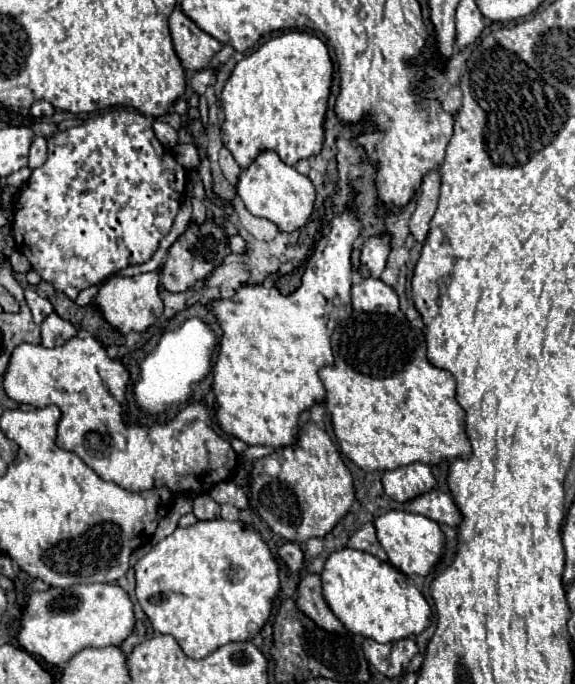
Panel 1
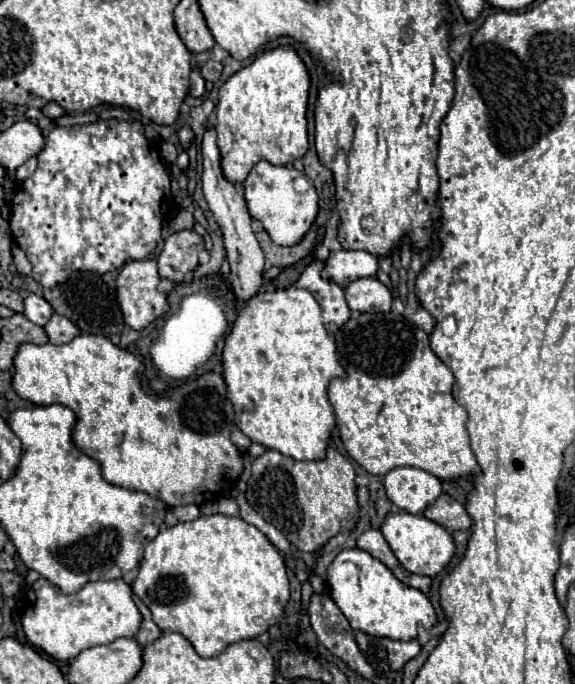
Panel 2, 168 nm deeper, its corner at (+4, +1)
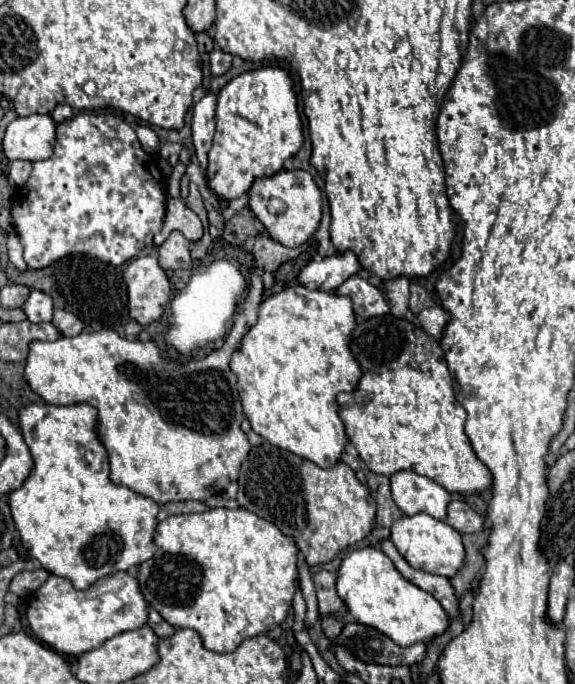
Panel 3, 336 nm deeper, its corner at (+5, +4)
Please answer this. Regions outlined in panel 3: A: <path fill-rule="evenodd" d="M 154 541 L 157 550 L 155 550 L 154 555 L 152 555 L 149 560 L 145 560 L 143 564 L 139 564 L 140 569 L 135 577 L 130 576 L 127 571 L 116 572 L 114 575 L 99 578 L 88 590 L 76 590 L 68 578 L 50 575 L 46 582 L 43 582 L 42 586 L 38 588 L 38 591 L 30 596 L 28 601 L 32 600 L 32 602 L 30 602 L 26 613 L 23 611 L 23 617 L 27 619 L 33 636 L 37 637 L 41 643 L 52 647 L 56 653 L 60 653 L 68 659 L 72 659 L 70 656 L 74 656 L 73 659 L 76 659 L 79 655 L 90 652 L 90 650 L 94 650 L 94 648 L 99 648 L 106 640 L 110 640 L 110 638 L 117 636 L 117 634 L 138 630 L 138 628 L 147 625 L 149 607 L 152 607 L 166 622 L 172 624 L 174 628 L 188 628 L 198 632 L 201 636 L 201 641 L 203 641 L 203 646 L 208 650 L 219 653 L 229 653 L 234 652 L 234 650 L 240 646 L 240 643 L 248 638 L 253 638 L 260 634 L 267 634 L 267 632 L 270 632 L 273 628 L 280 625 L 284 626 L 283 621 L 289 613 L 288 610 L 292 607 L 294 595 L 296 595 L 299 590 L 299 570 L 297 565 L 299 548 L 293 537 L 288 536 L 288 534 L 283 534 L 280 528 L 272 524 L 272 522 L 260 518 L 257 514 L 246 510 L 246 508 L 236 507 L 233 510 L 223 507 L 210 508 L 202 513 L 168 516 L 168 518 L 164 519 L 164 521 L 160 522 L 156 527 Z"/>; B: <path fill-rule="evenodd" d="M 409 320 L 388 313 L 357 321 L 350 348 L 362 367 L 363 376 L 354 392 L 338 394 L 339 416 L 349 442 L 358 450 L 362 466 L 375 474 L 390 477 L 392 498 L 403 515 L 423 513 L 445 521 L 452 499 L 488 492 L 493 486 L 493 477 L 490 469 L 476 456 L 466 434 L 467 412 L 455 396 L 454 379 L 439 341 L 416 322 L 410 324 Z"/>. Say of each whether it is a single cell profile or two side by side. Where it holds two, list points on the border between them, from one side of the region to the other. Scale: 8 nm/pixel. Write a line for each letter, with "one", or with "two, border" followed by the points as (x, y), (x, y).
A: two, border (135, 576), (139, 590), (149, 606)
B: two, border (390, 477), (401, 469), (413, 469), (417, 473), (433, 479), (455, 496)

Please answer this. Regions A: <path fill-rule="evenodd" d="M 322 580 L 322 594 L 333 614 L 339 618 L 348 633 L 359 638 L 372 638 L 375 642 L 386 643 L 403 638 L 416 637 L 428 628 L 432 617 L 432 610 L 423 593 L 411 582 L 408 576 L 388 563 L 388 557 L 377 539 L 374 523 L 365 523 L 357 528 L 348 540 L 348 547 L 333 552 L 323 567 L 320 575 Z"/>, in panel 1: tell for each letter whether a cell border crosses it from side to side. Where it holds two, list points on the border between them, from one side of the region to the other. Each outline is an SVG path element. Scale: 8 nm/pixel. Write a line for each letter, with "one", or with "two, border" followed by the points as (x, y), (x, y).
A: two, border (348, 547), (372, 553), (387, 563)

